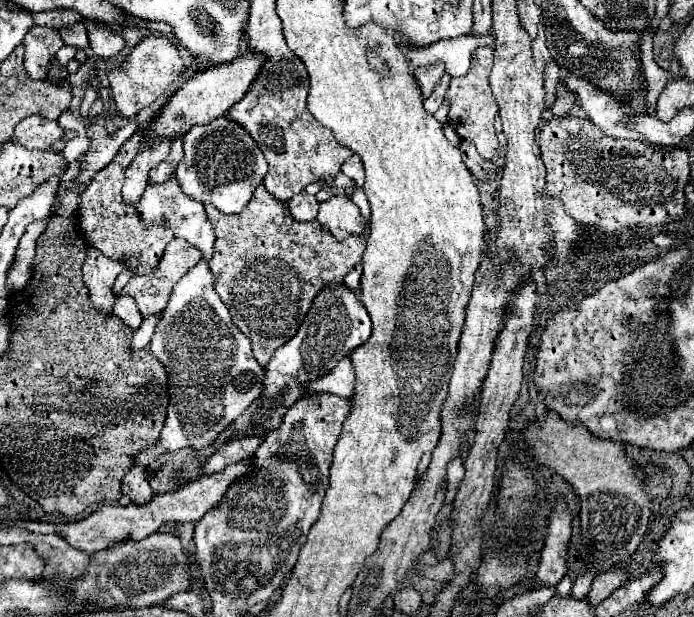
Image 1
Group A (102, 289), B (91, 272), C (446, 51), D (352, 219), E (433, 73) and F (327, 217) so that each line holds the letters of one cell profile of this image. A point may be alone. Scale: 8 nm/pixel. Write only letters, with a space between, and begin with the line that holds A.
A B
C
D F
E

